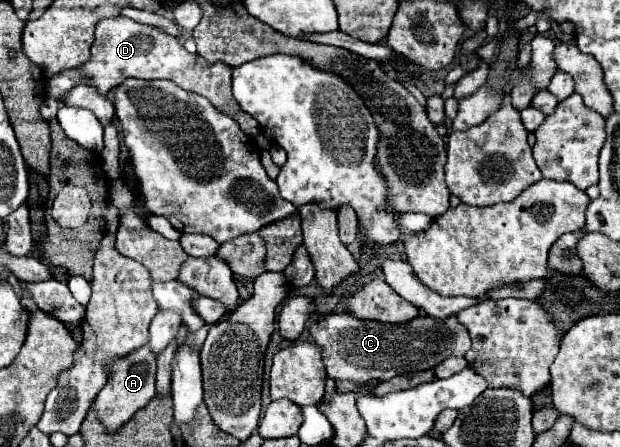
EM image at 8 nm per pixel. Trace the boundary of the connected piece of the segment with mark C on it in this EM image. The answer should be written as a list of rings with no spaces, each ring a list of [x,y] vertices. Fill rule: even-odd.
[[[350,314],[322,316],[310,326],[312,338],[324,350],[326,372],[332,380],[352,380],[366,384],[370,380],[390,380],[400,374],[414,374],[438,366],[450,356],[464,356],[470,348],[466,326],[456,316],[436,320],[418,316],[404,324],[382,324],[358,320]]]

